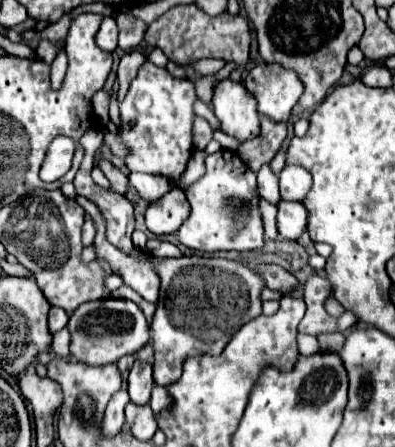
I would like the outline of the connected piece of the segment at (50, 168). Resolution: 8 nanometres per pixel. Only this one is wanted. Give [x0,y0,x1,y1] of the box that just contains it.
[39,136,75,182]

